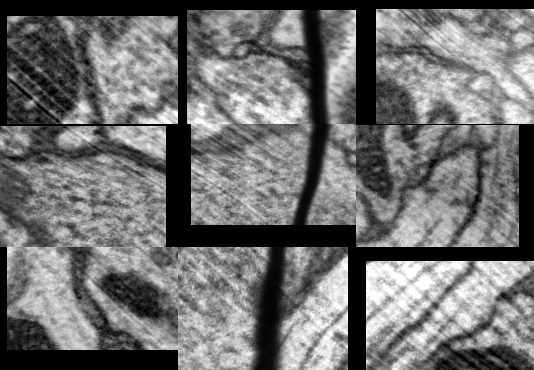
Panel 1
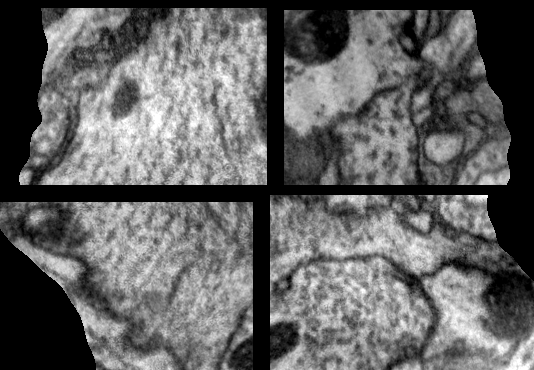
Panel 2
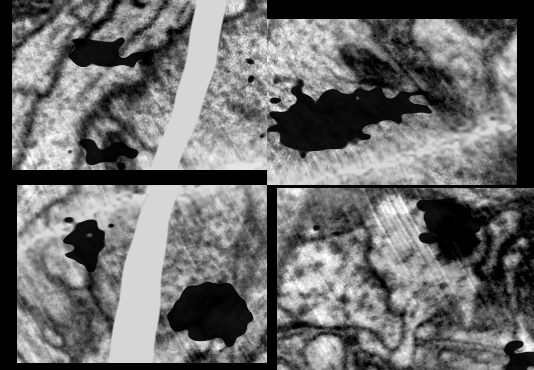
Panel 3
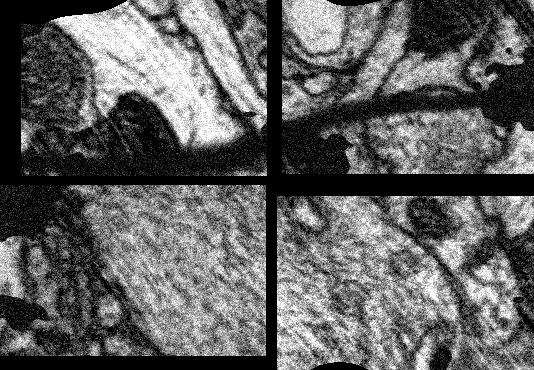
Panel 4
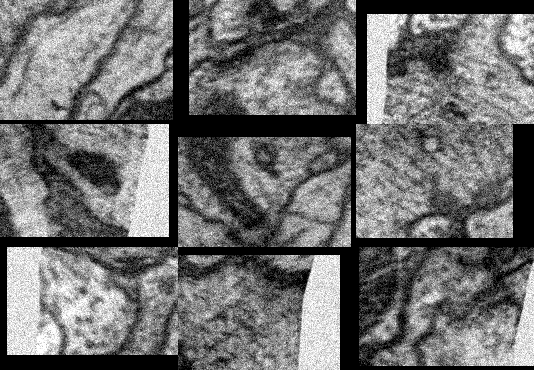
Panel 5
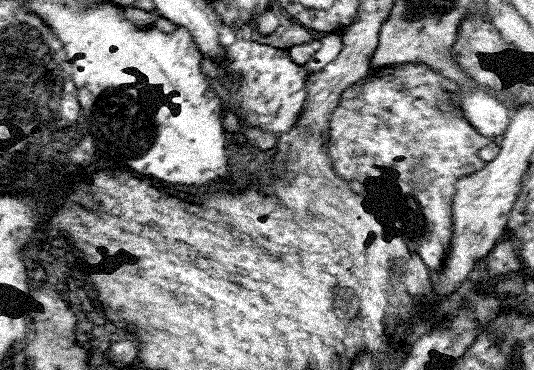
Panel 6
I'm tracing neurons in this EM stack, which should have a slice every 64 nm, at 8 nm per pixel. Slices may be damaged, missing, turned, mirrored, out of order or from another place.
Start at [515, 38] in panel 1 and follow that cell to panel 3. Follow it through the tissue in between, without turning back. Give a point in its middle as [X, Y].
[56, 339]

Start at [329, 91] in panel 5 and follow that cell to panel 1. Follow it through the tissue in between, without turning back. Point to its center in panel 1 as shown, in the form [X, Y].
[482, 83]

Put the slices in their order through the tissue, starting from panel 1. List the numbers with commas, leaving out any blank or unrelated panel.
1, 5, 3, 2, 6, 4

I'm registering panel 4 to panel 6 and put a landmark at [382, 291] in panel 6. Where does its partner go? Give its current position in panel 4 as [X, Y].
[386, 283]

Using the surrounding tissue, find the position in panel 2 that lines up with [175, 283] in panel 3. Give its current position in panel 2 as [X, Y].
[395, 310]

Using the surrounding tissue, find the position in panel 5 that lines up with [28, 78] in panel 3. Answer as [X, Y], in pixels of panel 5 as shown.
[149, 45]

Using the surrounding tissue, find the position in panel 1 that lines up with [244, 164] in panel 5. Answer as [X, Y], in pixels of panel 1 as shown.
[390, 139]

